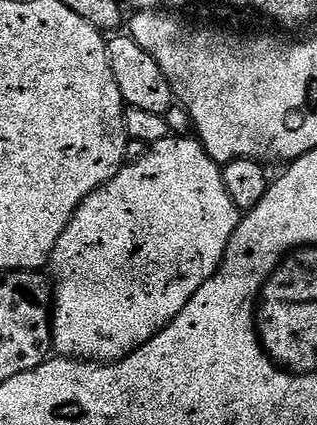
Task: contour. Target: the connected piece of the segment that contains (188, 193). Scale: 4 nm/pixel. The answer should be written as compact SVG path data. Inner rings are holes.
M168 136L157 144L153 144L145 152L143 158L128 161L119 169L119 174L113 176L113 180L106 182L101 188L97 188L86 200L79 205L75 215L69 220L61 240L51 253L49 274L53 279L53 317L51 319L51 340L56 355L68 358L78 358L84 362L102 362L110 364L120 362L122 358L128 358L139 346L145 345L157 332L164 330L189 304L189 300L217 272L217 268L223 262L225 248L229 248L229 240L233 232L240 224L241 212L237 204L233 204L233 196L225 192L225 180L220 163L215 162L205 152L202 142L198 137L175 138Z

